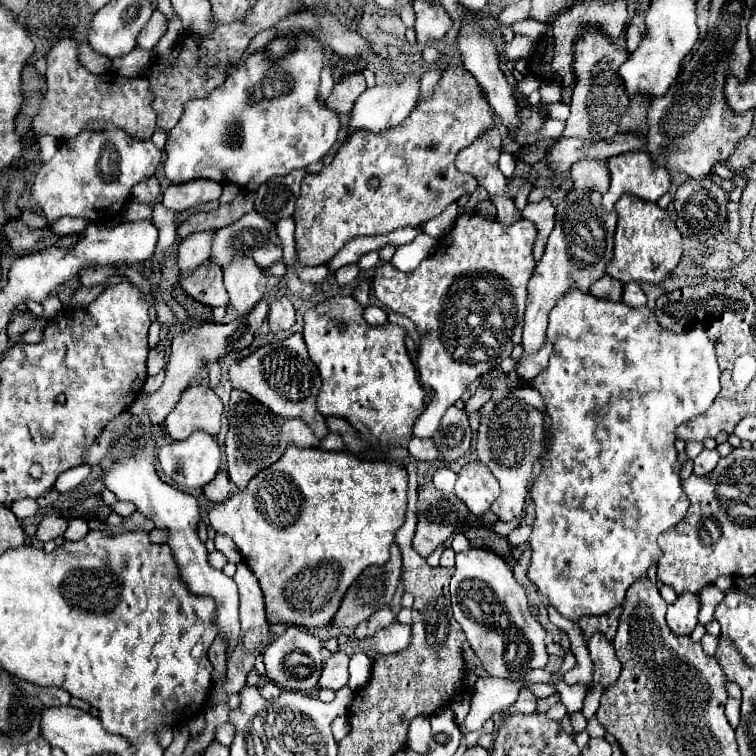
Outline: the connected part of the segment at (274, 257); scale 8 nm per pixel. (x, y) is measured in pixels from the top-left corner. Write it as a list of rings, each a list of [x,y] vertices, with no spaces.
[[[248,212],[244,218],[236,220],[232,226],[226,226],[226,228],[220,228],[214,232],[214,238],[212,238],[212,256],[210,260],[224,268],[226,262],[230,262],[234,256],[248,256],[248,258],[254,258],[254,262],[260,266],[260,268],[268,268],[270,264],[282,260],[282,244],[280,244],[280,238],[276,236],[276,230],[274,230],[274,224],[268,222],[264,216],[260,216],[258,212]]]

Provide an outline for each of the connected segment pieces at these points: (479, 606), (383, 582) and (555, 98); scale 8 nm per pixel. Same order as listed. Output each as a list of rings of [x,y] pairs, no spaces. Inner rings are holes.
[[[472,548],[456,554],[456,566],[450,580],[452,610],[462,626],[472,650],[482,660],[484,670],[494,678],[516,680],[528,670],[544,668],[548,652],[544,628],[530,614],[526,592],[514,580],[510,566],[494,552]]]
[[[396,544],[390,546],[390,560],[384,566],[368,566],[356,580],[354,584],[346,590],[338,614],[334,614],[330,626],[338,626],[338,628],[356,628],[360,622],[364,622],[370,614],[374,614],[376,610],[380,610],[382,606],[390,604],[396,588],[398,588],[398,580],[400,580],[400,570],[402,570],[402,558],[400,558],[400,550]]]
[[[546,82],[540,86],[540,94],[544,102],[560,102],[560,86],[556,82]]]

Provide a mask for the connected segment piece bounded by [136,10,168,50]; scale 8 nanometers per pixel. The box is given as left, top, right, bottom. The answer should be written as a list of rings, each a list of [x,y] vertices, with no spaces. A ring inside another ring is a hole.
[[[154,12],[152,18],[148,20],[148,24],[144,26],[144,30],[138,34],[138,40],[136,40],[136,46],[142,48],[142,50],[152,50],[158,40],[164,36],[166,32],[166,26],[168,26],[168,20],[162,12]]]

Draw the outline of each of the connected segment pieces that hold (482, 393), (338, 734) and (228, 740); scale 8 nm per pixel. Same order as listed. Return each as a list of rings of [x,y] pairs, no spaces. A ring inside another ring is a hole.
[[[484,386],[478,388],[478,390],[470,396],[470,400],[466,402],[466,408],[464,408],[464,410],[466,410],[468,414],[478,412],[478,410],[490,400],[490,396],[492,396],[492,390],[490,390],[490,388],[484,388]]]
[[[346,716],[334,718],[332,732],[334,732],[334,738],[336,738],[336,742],[340,742],[340,740],[342,740],[342,738],[348,734],[348,720],[346,720]]]
[[[226,722],[224,726],[218,726],[216,730],[216,742],[224,744],[224,746],[230,746],[234,740],[234,728],[230,726],[230,722]]]

